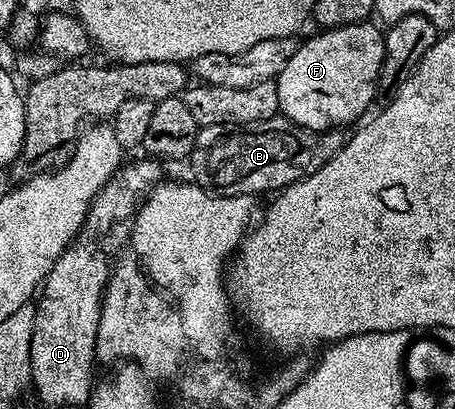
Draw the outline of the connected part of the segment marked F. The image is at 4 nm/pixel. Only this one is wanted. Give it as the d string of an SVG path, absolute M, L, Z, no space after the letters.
M370 21L335 30L315 32L307 43L296 45L289 64L279 73L279 109L288 114L294 125L304 130L326 132L346 127L346 122L359 118L367 105L377 98L379 69L383 63L384 31Z

